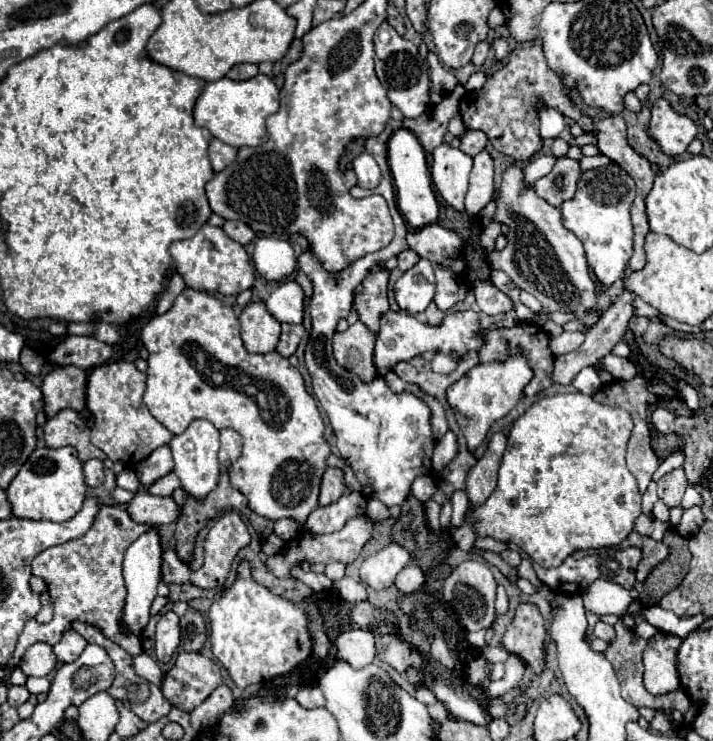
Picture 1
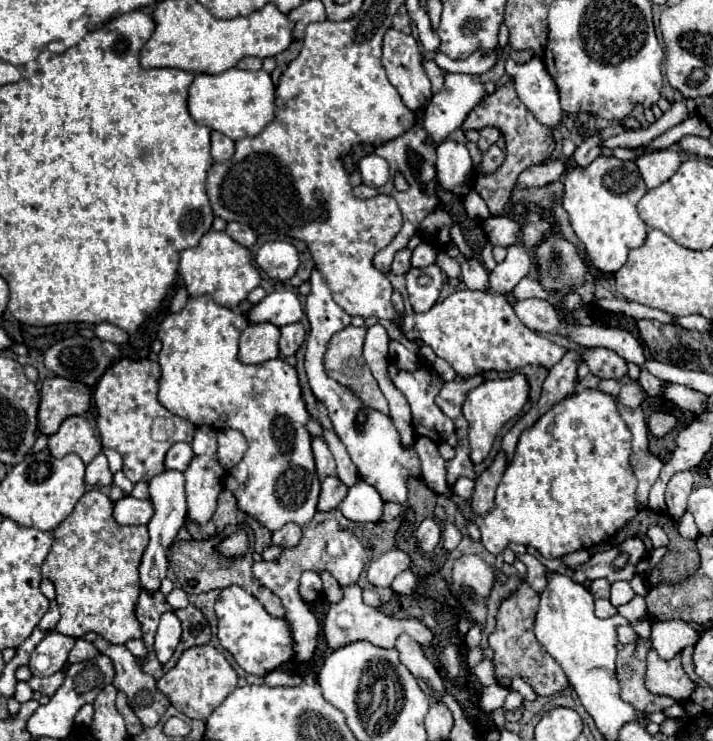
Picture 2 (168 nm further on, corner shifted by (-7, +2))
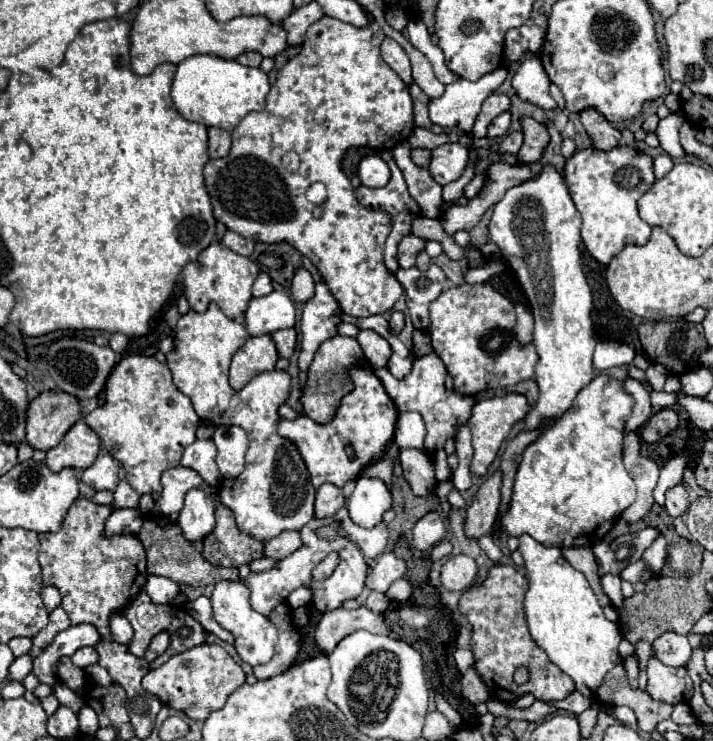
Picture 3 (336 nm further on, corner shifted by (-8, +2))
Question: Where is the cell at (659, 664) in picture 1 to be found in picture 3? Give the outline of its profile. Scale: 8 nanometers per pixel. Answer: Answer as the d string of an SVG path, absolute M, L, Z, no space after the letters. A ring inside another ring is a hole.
M651 656L647 662L647 678L647 694L653 700L675 706L681 702L689 702L689 696L693 694L693 684L687 670L665 666L655 656Z

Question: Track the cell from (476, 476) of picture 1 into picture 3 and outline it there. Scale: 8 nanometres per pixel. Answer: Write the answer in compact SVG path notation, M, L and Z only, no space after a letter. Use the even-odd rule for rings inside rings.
M495 472L489 480L485 480L475 496L475 500L467 508L465 516L465 536L471 540L479 540L481 536L493 530L495 518L499 514L499 488L501 488L501 472Z

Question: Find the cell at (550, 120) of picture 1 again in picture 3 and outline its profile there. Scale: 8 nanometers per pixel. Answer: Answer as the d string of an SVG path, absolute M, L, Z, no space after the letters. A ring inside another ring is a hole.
M529 58L521 62L519 70L513 76L513 88L517 90L517 96L525 102L537 104L543 110L557 108L555 100L549 96L549 76L543 70L539 58Z

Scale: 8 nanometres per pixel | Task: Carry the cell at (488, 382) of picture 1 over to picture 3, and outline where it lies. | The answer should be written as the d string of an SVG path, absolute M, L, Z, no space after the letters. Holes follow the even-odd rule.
M507 394L507 396L501 396L501 398L489 398L489 400L477 402L473 406L473 414L467 422L467 426L473 434L473 450L475 450L473 460L471 460L471 472L473 474L483 476L487 472L487 468L491 466L491 462L495 460L495 456L501 448L501 442L509 436L513 424L523 420L527 412L529 412L527 398L521 396L521 394Z

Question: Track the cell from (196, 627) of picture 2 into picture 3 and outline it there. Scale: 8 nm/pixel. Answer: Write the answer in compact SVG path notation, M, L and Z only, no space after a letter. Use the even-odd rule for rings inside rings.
M139 592L137 598L125 608L123 614L125 614L125 618L129 620L129 624L131 624L133 630L135 630L135 636L133 636L131 644L129 644L129 650L131 650L135 656L143 656L143 654L145 654L145 650L147 650L147 646L149 646L149 642L151 642L151 638L153 638L155 634L159 634L159 632L169 632L169 636L171 636L169 648L167 648L161 656L157 656L157 658L151 662L149 668L157 668L157 666L165 664L165 662L171 658L171 652L173 652L173 654L179 654L179 652L185 652L185 650L189 650L189 648L199 646L199 644L205 642L205 630L203 630L201 624L197 624L197 620L193 620L183 608L173 608L173 606L169 606L169 604L153 604L151 598L149 598L145 592Z

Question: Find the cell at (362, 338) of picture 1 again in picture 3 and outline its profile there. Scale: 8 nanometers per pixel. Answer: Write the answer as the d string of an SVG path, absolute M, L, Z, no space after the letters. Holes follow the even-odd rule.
M333 336L329 340L325 340L319 350L315 352L315 358L307 370L307 382L305 388L301 390L301 404L303 404L303 412L313 418L319 424L327 424L333 420L335 416L335 408L339 404L339 400L349 394L353 390L353 384L347 376L347 368L351 364L367 364L363 358L363 352L357 344L355 338L347 338L347 336Z

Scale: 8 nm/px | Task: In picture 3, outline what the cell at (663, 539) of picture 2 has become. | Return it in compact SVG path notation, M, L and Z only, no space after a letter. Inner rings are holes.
M659 536L641 556L641 560L647 564L647 570L653 574L653 576L659 576L663 564L665 564L665 538Z

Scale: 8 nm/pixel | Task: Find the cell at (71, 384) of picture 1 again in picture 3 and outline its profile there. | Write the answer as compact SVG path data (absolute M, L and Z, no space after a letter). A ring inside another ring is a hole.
M43 392L27 410L25 442L33 450L55 448L65 432L81 420L79 400L67 392Z

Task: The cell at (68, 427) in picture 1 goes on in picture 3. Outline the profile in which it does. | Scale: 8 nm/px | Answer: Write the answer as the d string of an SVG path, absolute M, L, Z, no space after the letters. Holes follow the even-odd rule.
M79 420L77 424L73 424L73 428L69 428L63 440L47 452L45 464L51 472L61 472L63 468L85 470L97 458L99 448L99 436L85 422Z

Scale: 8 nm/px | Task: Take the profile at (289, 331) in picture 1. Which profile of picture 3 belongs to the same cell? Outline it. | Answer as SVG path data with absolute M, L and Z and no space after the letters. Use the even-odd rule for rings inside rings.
M293 328L289 330L277 330L271 334L275 346L277 346L277 352L279 356L283 358L291 358L293 350L295 350L295 342L297 342L297 332Z

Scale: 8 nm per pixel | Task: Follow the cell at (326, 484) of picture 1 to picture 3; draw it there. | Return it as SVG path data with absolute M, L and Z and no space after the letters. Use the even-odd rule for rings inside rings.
M323 484L317 490L317 500L315 500L315 518L327 518L333 516L339 508L345 506L345 498L341 488L333 484Z

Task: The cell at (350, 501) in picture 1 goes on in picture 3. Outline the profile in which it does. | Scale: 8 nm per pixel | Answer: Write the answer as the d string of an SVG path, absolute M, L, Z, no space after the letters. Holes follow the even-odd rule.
M359 476L355 490L347 500L347 510L357 526L373 528L383 520L383 514L391 510L391 492L381 480Z

